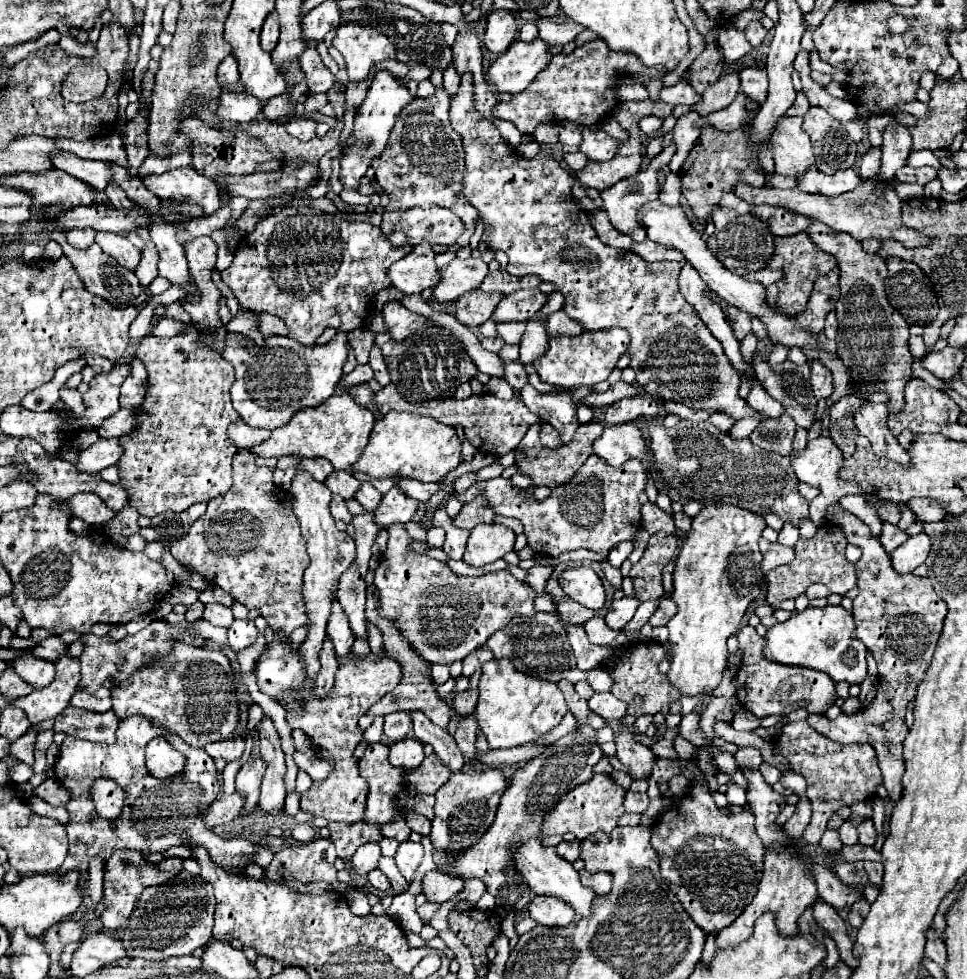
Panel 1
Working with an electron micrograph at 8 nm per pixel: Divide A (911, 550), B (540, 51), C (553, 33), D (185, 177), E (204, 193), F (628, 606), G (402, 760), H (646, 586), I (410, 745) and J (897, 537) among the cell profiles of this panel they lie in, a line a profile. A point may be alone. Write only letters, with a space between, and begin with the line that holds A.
A
B
C
D E
F
G I
H
J

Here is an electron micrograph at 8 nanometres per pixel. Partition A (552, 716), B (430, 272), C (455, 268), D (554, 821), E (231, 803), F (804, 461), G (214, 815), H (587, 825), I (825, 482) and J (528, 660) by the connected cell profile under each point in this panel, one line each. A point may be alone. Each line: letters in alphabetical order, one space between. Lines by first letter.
A
B
C
D H
E G
F I
J

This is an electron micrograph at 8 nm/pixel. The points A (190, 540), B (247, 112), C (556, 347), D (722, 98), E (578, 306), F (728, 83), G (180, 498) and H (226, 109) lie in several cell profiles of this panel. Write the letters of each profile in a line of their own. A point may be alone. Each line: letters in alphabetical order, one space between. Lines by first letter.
A
B H
C
D F
E
G

